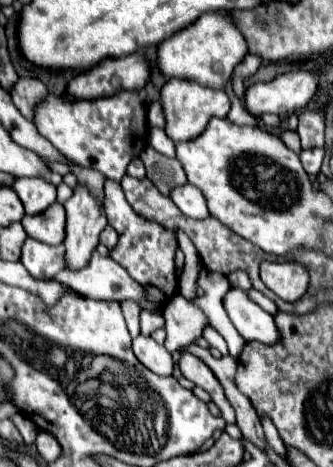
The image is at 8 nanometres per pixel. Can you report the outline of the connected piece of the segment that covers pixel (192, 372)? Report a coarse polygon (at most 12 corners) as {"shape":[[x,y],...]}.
{"shape":[[180,354],[184,378],[204,388],[228,424],[234,410],[220,382],[200,358]]}

